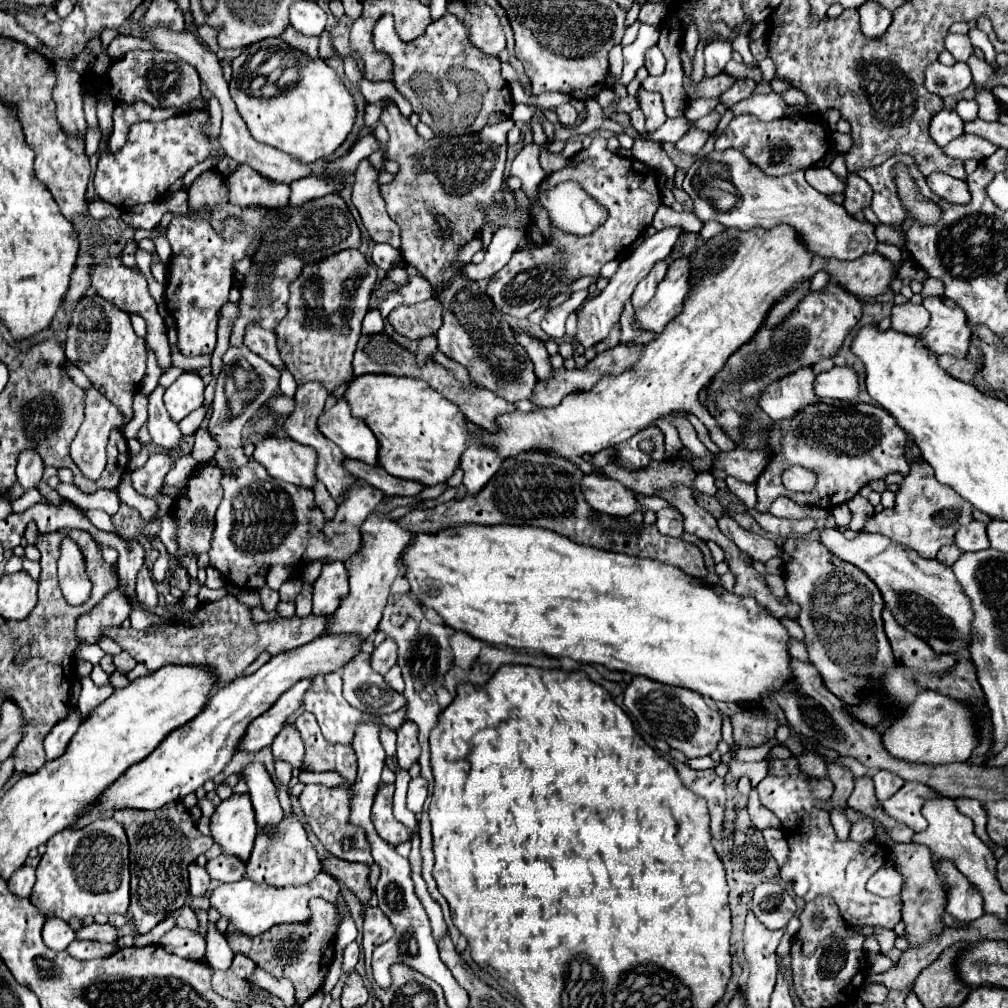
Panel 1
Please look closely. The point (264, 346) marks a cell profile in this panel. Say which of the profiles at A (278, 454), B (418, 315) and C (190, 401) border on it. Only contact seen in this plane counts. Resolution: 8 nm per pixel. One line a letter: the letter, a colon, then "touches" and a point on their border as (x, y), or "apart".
A: apart
B: apart
C: apart

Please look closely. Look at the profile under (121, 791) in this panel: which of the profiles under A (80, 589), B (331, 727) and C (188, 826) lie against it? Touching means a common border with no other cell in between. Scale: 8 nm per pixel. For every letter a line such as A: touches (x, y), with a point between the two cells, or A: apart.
A: apart
B: touches (326, 673)
C: touches (148, 809)

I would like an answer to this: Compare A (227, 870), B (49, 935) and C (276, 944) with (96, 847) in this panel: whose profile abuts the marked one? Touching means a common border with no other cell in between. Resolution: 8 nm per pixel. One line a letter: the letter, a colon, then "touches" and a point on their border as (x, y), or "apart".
A: apart
B: touches (57, 917)
C: apart

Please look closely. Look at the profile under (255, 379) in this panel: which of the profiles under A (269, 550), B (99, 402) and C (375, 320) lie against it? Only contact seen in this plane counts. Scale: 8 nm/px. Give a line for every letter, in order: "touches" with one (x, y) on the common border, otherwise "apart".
A: touches (238, 469)
B: apart
C: apart

